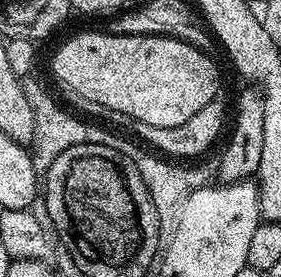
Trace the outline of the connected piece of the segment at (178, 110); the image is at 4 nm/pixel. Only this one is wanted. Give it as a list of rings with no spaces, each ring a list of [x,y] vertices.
[[[102,31],[81,33],[63,42],[53,57],[53,73],[71,92],[77,93],[78,98],[91,99],[91,103],[99,103],[102,110],[122,113],[130,122],[147,123],[151,127],[179,127],[179,123],[187,123],[191,115],[219,96],[221,73],[213,60],[210,54],[174,37],[115,35]]]

